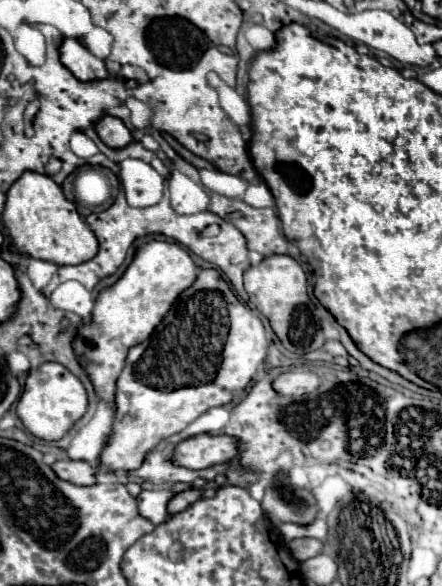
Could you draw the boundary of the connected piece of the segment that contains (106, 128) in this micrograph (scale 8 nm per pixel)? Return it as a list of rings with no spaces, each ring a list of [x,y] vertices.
[[[102,117],[96,123],[96,131],[100,135],[100,139],[110,147],[110,149],[124,149],[126,145],[130,145],[134,141],[130,129],[116,117]]]

